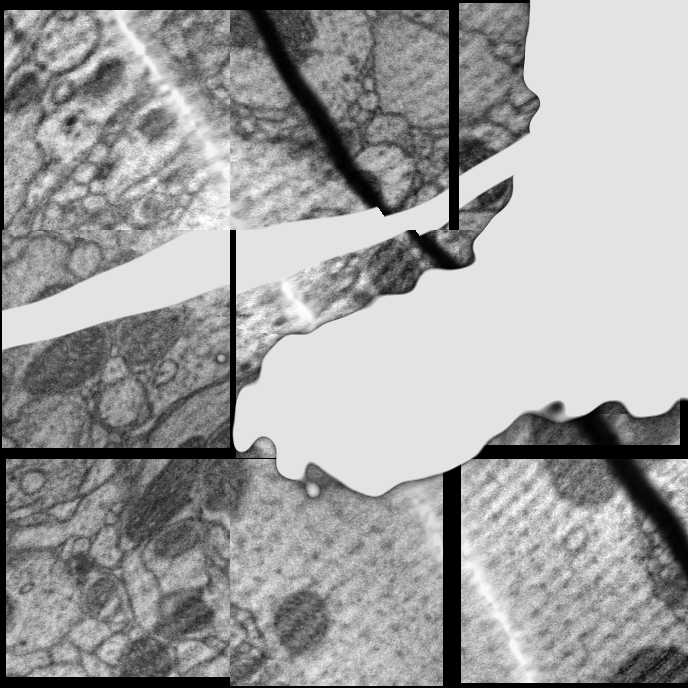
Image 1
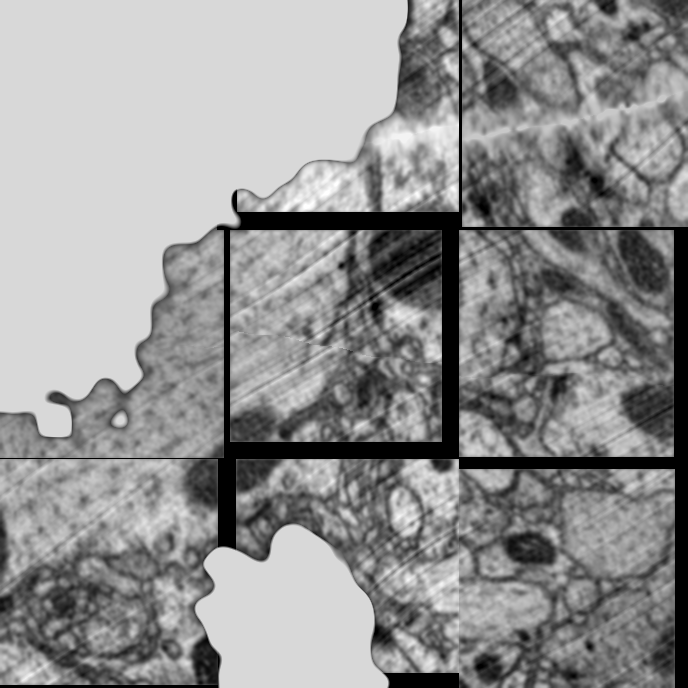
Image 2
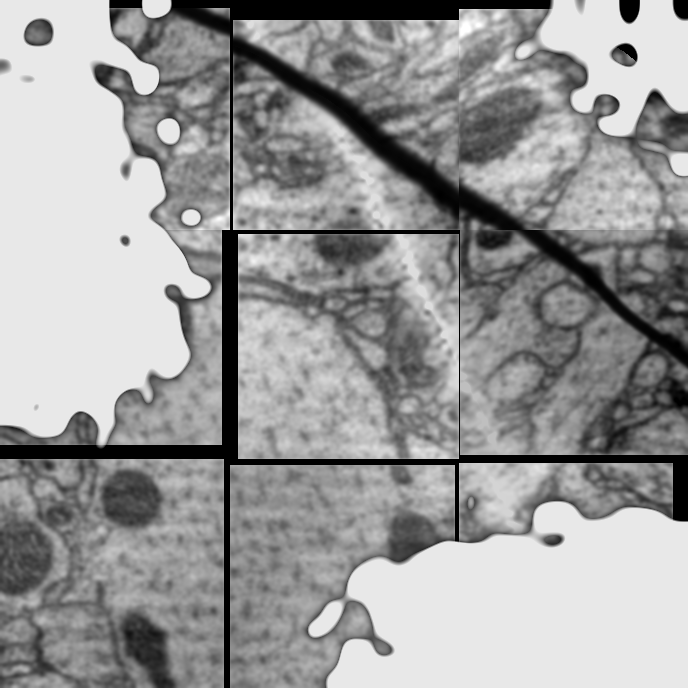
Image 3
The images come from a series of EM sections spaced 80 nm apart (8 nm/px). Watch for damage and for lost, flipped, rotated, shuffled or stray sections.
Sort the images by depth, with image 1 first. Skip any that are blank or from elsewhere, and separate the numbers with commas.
1, 3, 2

